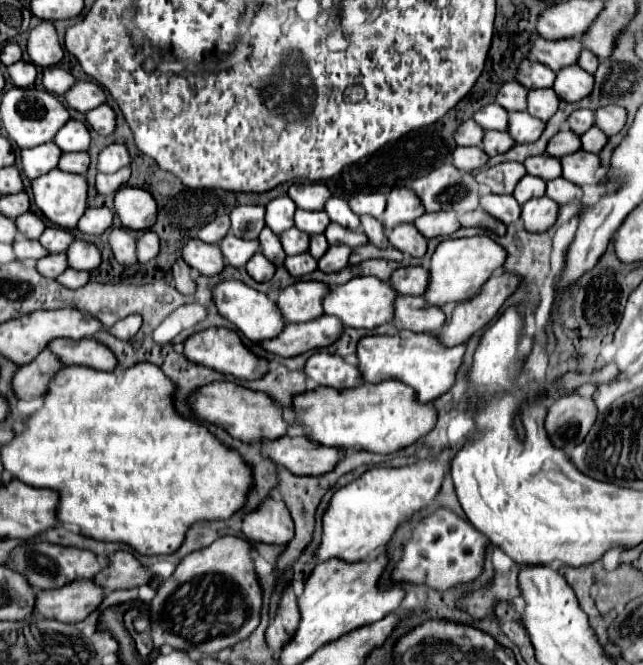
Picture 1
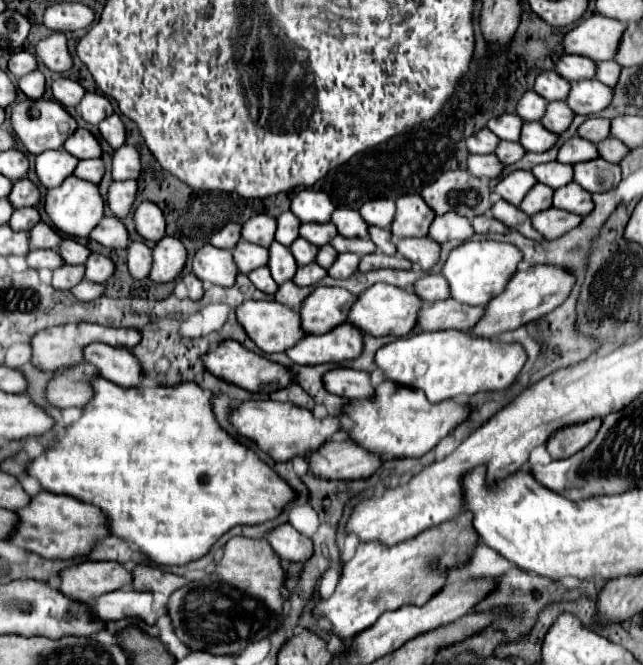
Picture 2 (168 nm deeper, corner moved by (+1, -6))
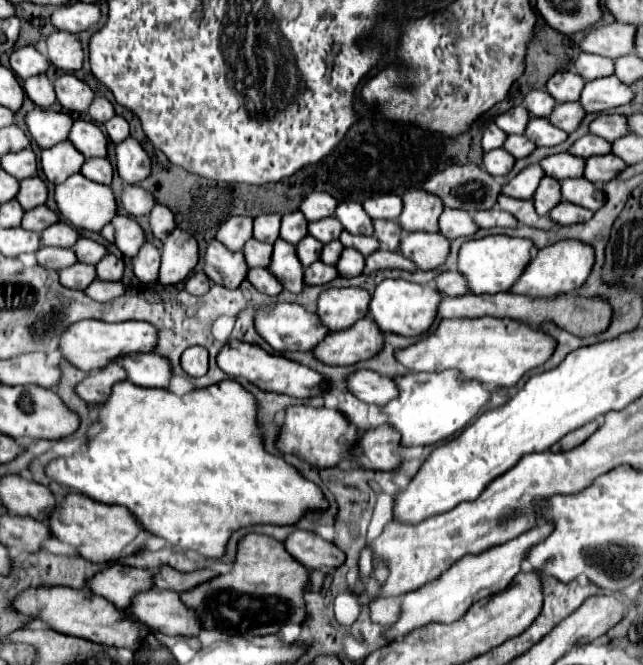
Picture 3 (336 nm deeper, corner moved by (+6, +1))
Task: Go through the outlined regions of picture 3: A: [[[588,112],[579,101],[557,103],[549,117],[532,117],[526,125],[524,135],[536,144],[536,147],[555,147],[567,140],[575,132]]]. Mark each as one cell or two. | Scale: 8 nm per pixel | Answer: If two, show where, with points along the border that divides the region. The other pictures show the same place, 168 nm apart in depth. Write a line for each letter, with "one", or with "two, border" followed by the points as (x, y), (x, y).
A: two, border (548, 117), (554, 125), (563, 129), (568, 134)

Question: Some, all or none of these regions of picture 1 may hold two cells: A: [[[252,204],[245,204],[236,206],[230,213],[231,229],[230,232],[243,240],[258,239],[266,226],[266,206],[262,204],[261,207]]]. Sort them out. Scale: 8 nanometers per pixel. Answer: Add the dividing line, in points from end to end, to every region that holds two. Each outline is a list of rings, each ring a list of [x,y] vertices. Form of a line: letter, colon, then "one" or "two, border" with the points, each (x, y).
A: one

